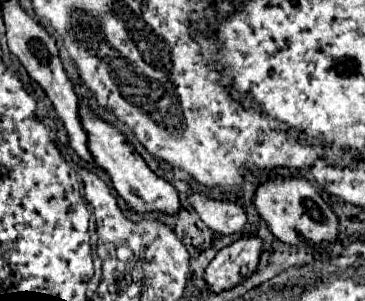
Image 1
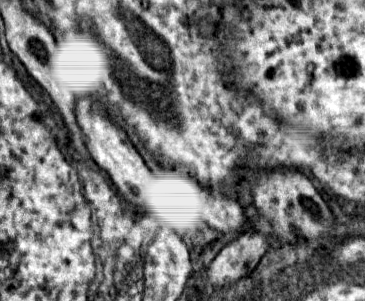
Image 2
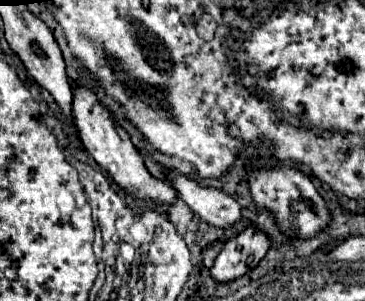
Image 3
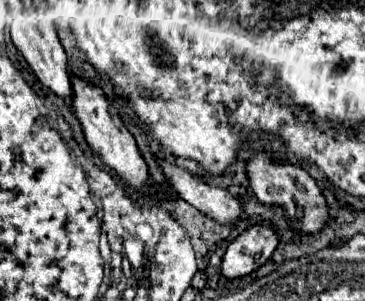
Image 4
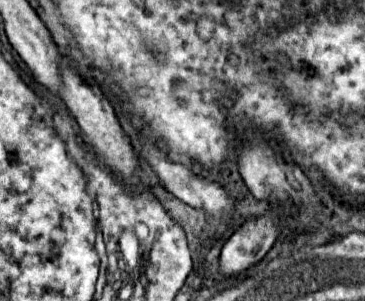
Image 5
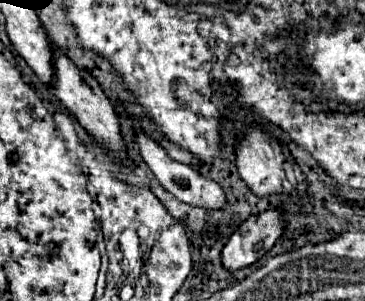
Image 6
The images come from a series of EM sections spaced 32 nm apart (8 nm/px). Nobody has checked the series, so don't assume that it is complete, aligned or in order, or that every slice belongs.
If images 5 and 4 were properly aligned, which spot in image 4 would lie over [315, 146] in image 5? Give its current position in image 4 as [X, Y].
[320, 147]

